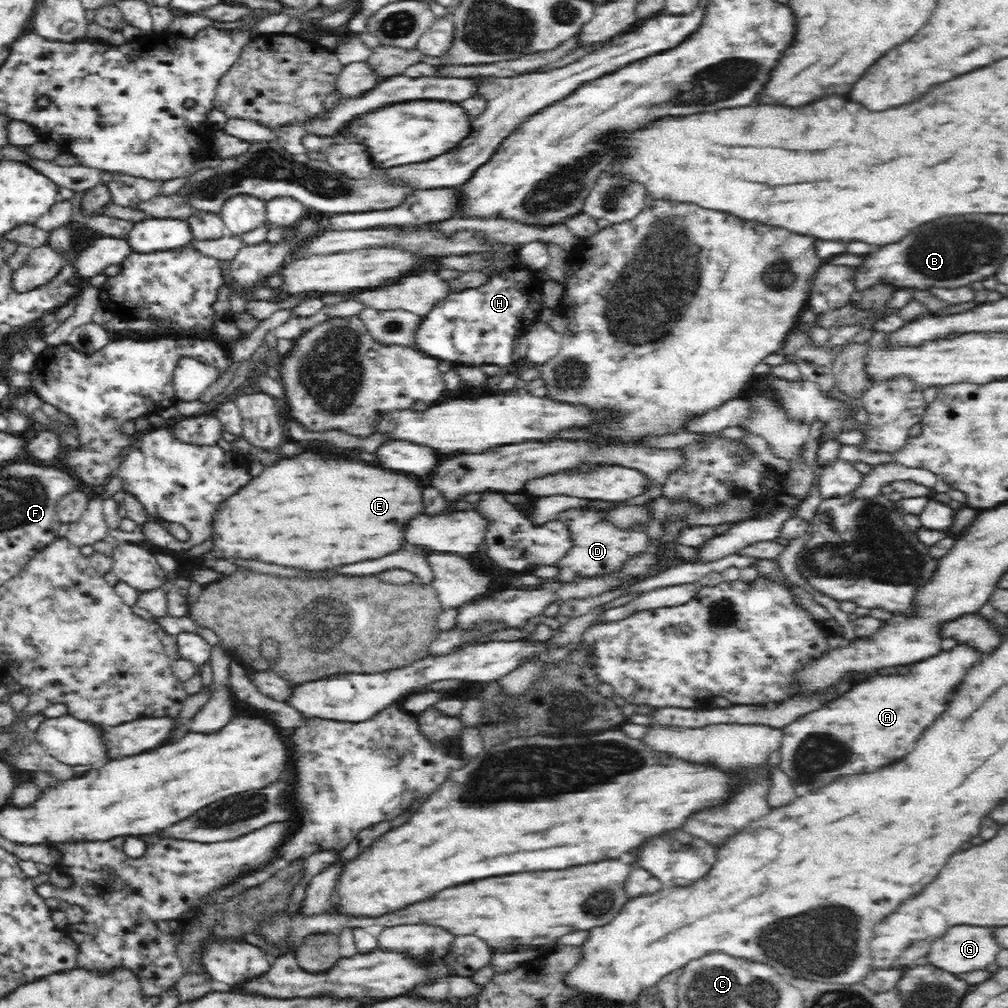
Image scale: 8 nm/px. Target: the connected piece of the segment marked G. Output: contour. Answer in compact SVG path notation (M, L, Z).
M956 926L950 928L948 934L940 934L932 941L932 946L927 958L933 966L952 974L962 974L962 972L974 972L990 966L1000 952L1000 944L994 938L994 928L988 926Z

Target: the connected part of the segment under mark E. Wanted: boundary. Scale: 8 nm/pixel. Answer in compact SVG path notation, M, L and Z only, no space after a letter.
M310 452L266 468L234 496L232 502L220 506L224 506L224 514L220 514L220 538L216 538L214 546L216 554L244 556L306 570L356 564L398 552L406 542L406 524L424 512L424 486L416 478L356 460L340 460L322 454L314 454L312 458Z

